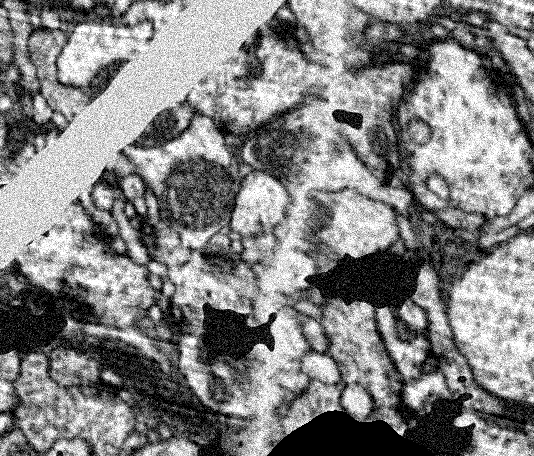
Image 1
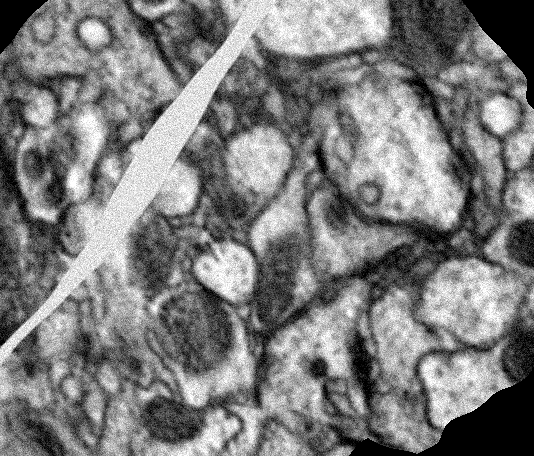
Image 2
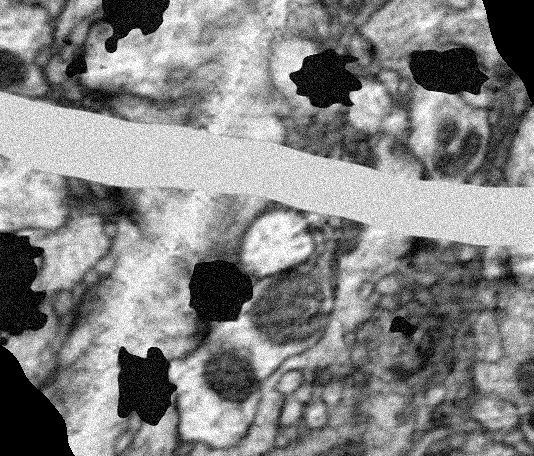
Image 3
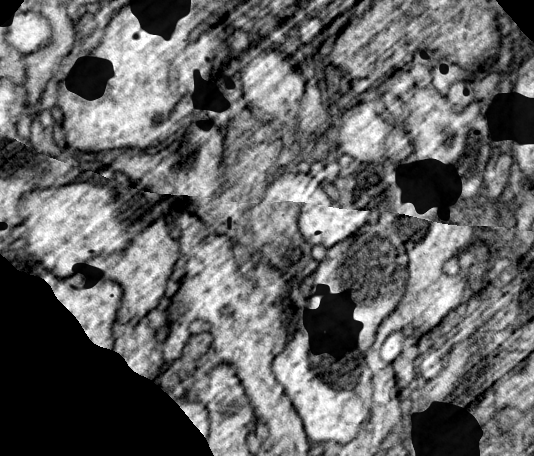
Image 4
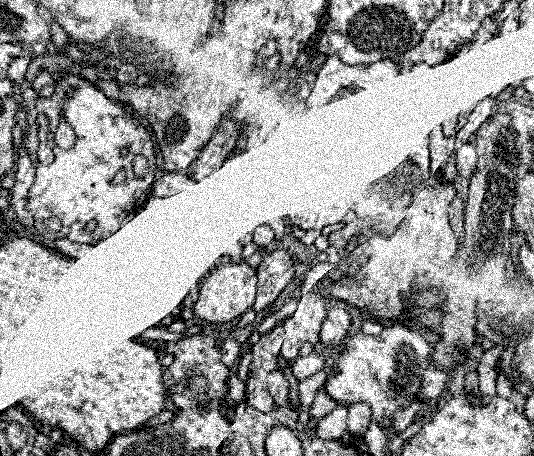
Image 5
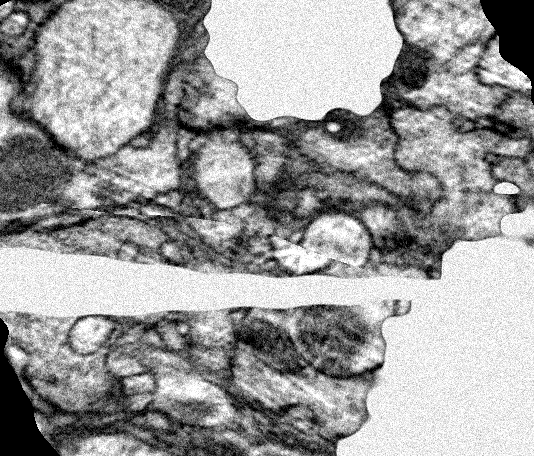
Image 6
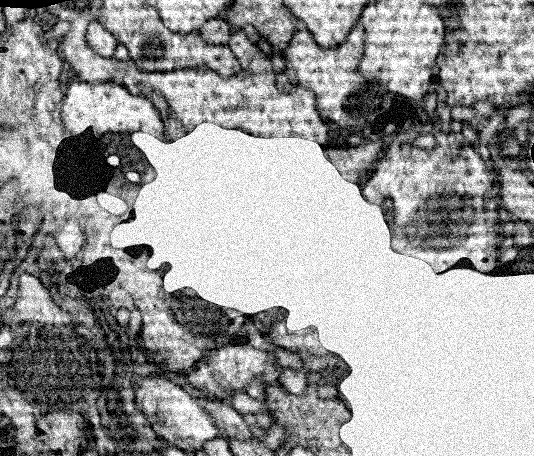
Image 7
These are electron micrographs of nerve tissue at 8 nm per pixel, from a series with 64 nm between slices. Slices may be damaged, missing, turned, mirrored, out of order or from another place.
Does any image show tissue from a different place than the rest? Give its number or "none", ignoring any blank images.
none

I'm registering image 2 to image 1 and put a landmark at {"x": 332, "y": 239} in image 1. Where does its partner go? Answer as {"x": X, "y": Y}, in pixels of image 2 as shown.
{"x": 231, "y": 172}

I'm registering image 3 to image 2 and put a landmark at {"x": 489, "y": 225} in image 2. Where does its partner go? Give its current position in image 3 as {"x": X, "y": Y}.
{"x": 51, "y": 70}

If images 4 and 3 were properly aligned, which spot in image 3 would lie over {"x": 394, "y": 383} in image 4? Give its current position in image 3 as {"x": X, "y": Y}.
{"x": 278, "y": 416}

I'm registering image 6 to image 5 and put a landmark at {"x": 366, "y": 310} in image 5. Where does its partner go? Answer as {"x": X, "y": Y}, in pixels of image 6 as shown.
{"x": 229, "y": 374}

